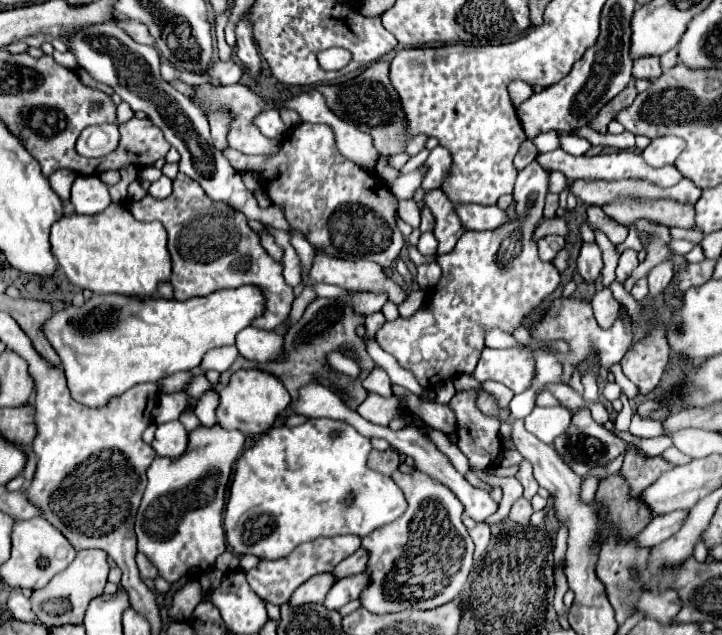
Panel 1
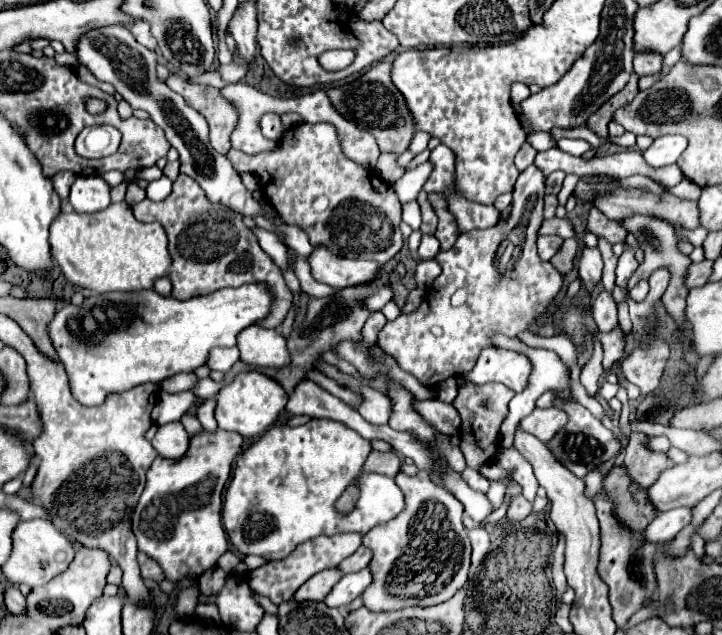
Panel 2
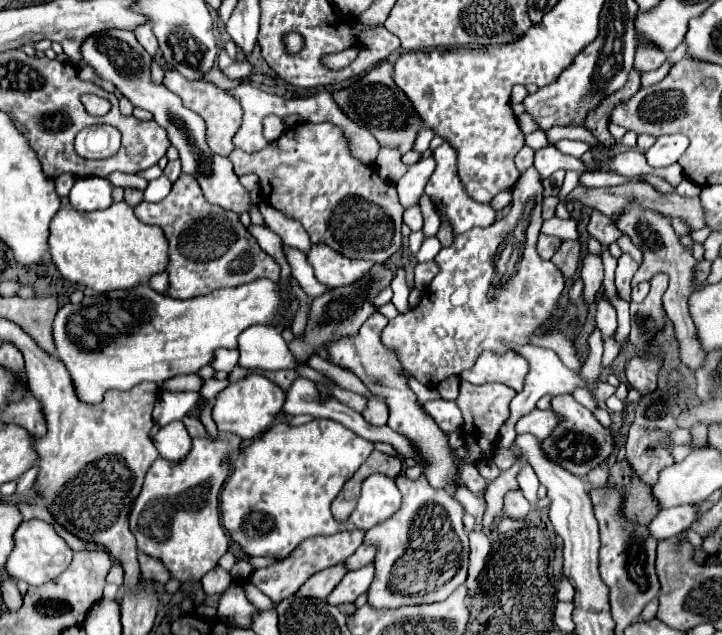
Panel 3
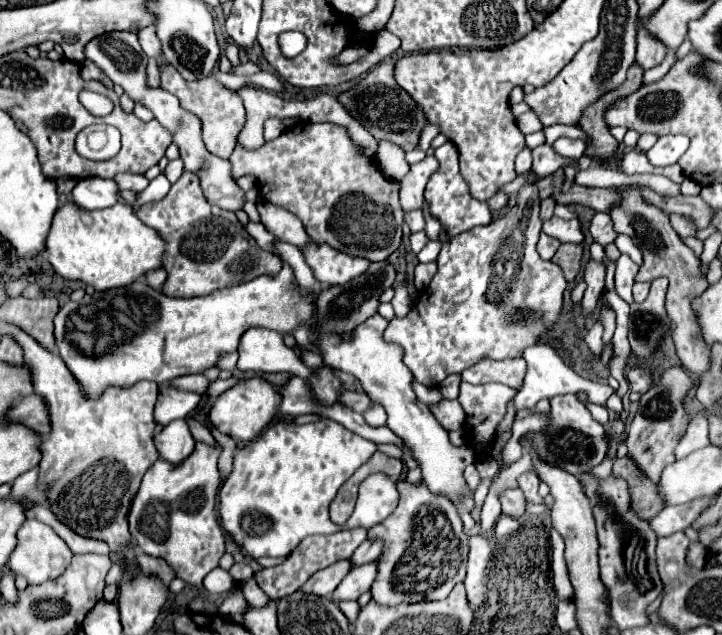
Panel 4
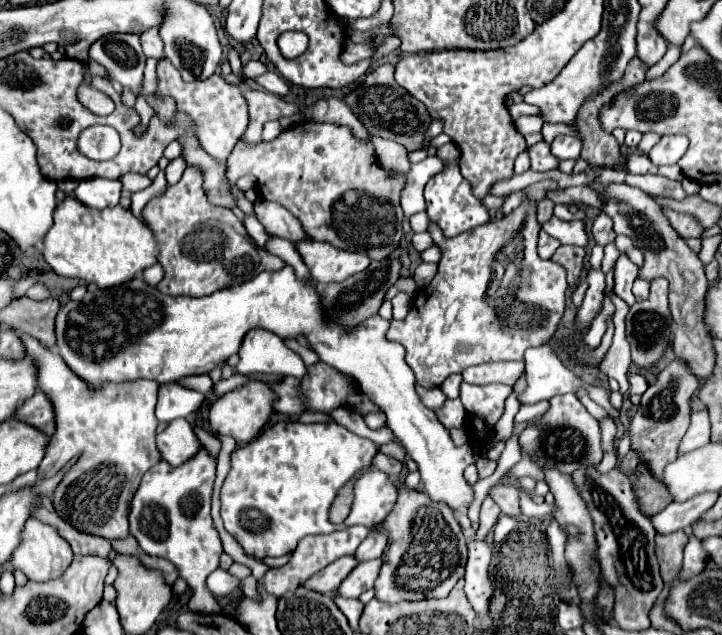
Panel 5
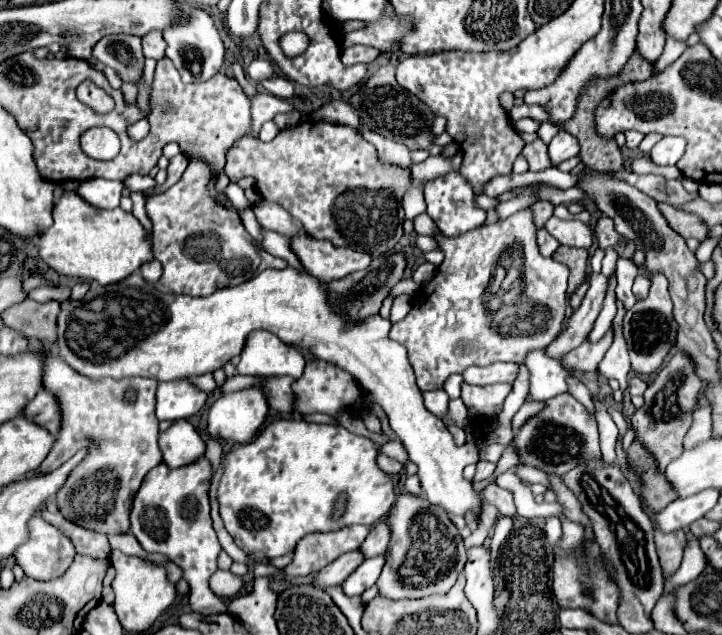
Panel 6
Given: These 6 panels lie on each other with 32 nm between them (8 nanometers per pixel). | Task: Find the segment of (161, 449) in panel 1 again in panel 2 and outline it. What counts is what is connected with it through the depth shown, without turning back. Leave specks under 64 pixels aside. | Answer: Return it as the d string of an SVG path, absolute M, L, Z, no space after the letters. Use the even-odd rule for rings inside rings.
M170 422L160 426L152 440L152 446L158 450L158 454L168 460L180 460L188 452L188 444L190 436L184 430L182 422Z

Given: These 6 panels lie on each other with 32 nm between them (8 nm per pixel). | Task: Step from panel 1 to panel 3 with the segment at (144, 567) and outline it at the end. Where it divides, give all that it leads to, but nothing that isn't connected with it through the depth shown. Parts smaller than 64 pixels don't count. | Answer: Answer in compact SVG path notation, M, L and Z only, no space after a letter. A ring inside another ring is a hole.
M138 552L138 562L140 562L142 576L144 576L146 580L156 580L156 582L160 582L160 584L166 584L166 582L170 580L168 570L164 570L164 564L160 564L160 560L150 558L150 556L144 554L144 552Z

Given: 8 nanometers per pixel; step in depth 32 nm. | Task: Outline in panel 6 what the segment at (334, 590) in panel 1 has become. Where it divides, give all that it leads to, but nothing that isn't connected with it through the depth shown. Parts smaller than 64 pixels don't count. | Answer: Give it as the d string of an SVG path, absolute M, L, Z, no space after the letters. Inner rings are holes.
M374 556L374 558L364 560L364 562L348 576L348 580L342 584L344 592L346 592L348 596L360 596L366 588L370 588L370 586L378 580L382 568L384 568L384 556Z

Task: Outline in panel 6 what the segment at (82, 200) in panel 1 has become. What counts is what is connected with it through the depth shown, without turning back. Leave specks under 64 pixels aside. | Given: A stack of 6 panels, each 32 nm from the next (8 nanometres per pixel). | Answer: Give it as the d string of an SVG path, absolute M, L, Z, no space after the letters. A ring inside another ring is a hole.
M84 180L78 186L80 196L90 202L96 208L118 208L120 206L120 196L122 196L122 182L112 182L112 180Z

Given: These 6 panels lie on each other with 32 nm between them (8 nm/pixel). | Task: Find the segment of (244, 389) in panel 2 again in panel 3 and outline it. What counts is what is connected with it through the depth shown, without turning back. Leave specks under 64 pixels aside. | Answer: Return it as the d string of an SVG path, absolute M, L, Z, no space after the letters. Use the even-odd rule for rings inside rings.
M250 374L242 380L236 380L234 384L230 384L226 390L222 390L216 396L216 404L212 408L212 418L220 432L242 436L242 440L252 440L252 438L260 436L272 424L272 420L280 412L282 404L284 404L284 392L276 384L266 380L264 376Z

